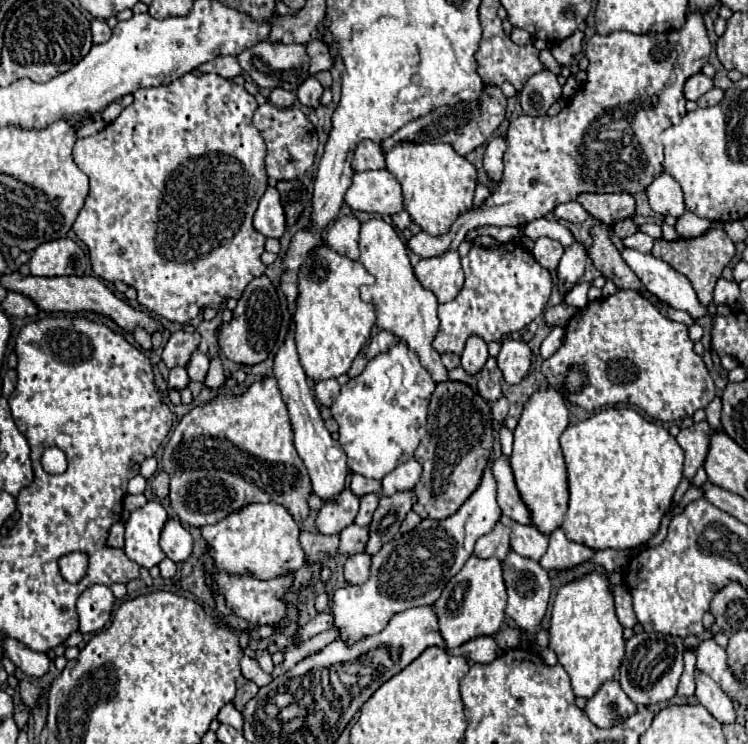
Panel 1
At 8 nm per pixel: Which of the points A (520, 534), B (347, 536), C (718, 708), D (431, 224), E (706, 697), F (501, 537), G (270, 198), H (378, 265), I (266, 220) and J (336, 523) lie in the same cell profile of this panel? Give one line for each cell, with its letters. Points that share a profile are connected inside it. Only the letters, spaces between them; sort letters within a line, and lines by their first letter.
A
B
C E
D
F
G I
H
J

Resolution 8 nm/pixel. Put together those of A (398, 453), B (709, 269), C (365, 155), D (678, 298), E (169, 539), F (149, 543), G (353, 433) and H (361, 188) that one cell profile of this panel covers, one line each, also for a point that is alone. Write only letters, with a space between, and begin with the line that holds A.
A G
B
C
D
E
F
H

